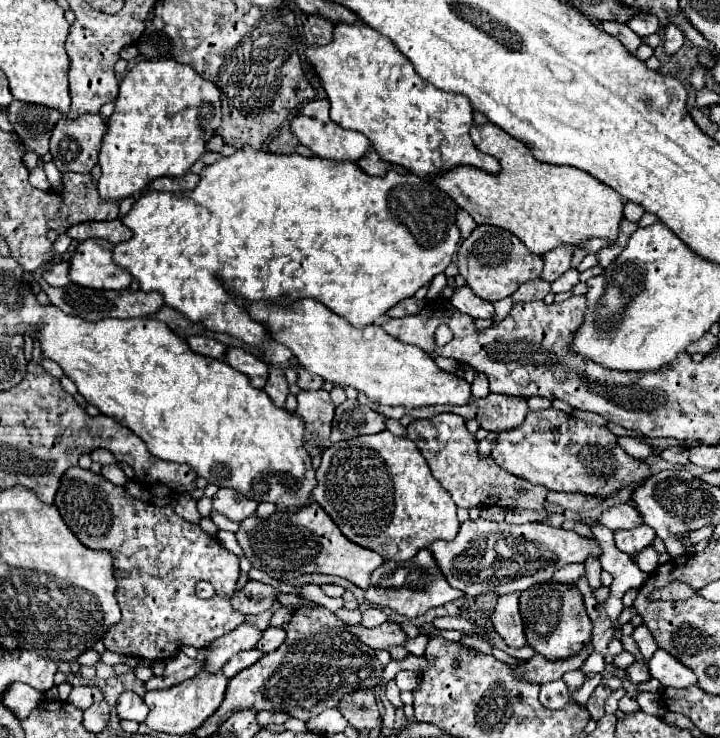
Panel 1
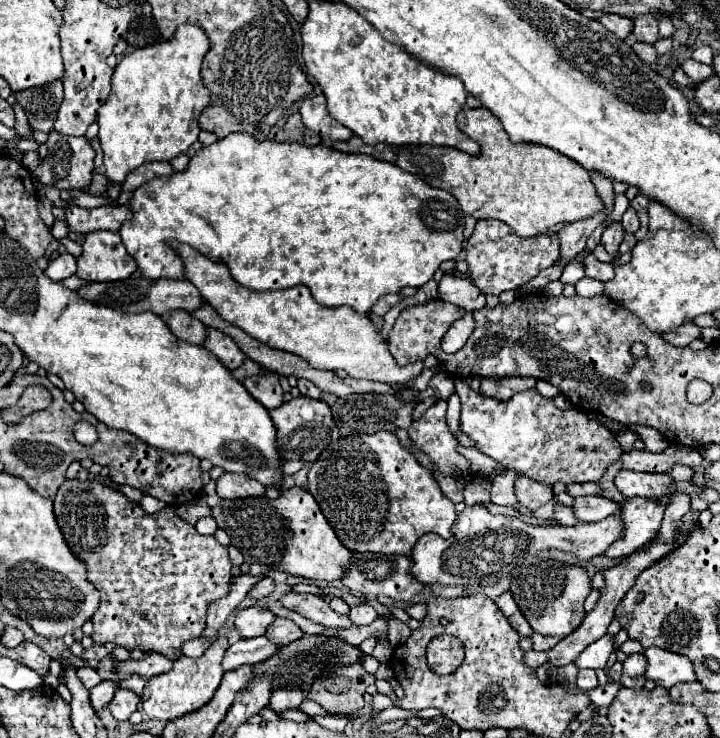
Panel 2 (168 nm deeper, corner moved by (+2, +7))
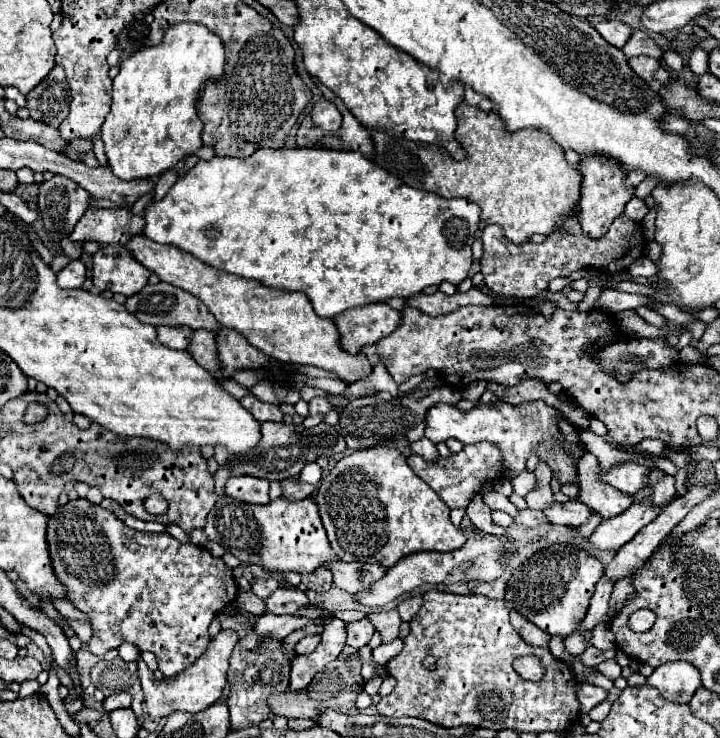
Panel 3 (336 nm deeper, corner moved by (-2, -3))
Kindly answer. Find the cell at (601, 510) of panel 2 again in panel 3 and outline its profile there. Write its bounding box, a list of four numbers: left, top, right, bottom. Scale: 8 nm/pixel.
[543,500,591,526]

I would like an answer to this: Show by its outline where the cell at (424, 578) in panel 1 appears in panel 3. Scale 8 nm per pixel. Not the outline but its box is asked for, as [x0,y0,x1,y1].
[331,562,385,594]

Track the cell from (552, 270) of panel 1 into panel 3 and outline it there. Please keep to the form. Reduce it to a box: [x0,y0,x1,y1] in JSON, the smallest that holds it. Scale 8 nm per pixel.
[579,158,635,240]

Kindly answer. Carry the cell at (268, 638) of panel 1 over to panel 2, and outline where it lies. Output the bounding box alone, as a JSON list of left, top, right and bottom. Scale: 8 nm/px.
[265,616,303,646]

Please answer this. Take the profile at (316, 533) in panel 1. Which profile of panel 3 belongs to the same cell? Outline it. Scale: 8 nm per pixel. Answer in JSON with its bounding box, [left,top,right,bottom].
[207,496,337,572]

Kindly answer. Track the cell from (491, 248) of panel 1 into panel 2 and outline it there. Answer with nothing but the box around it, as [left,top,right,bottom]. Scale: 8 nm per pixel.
[465,220,559,296]

